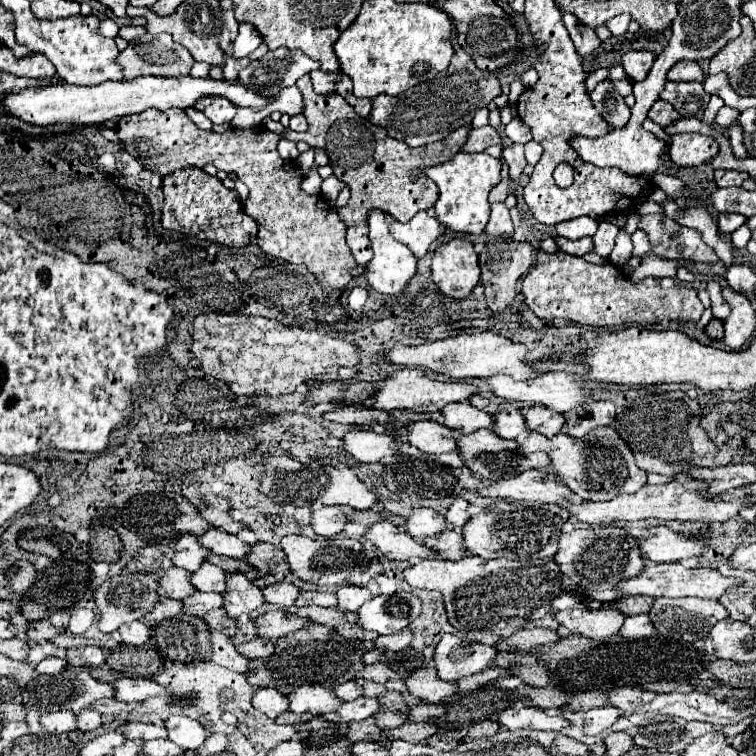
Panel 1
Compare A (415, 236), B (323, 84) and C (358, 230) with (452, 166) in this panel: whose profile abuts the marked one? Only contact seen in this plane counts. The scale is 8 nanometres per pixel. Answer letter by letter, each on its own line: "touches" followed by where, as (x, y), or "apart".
A: touches (438, 219)
B: apart
C: touches (429, 177)

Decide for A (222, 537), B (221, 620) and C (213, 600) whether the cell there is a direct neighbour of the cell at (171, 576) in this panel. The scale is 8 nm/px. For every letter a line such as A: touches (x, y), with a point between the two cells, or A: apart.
A: apart
B: apart
C: touches (190, 595)

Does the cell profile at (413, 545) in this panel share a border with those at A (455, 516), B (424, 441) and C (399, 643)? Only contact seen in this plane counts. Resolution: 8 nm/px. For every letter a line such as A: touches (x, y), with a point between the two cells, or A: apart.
A: apart
B: apart
C: apart

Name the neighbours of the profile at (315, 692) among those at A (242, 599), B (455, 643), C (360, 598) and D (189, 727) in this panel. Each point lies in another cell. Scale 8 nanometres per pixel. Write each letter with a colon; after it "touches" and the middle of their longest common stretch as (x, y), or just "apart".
A: apart
B: apart
C: apart
D: apart

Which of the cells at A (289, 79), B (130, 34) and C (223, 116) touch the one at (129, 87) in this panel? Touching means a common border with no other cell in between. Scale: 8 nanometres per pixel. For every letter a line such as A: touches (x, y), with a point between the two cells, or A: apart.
A: touches (251, 89)
B: apart
C: touches (216, 95)

